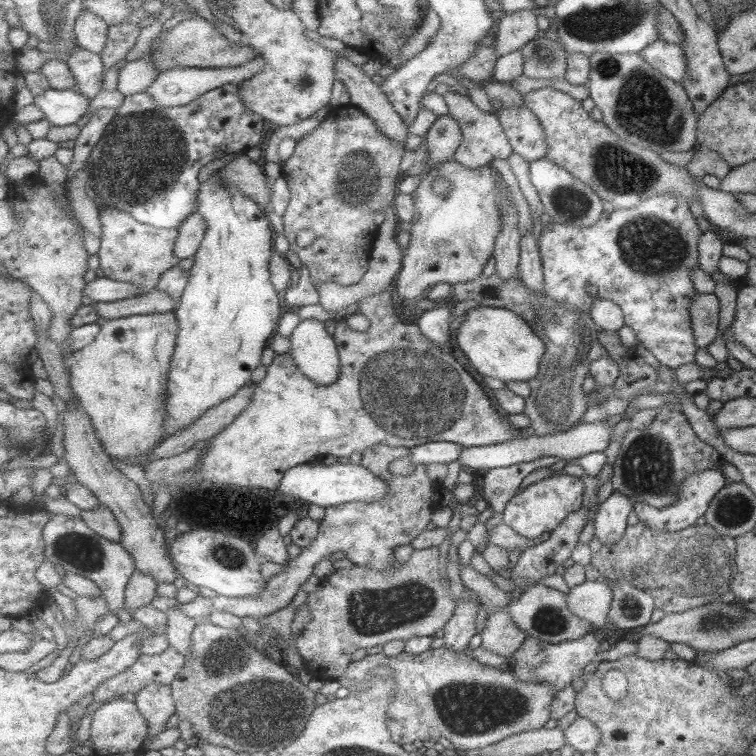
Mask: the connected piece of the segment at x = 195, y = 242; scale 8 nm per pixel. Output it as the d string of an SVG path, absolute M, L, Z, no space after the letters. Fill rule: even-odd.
M197 210L182 227L179 228L177 256L183 260L197 256L208 232L208 220Z

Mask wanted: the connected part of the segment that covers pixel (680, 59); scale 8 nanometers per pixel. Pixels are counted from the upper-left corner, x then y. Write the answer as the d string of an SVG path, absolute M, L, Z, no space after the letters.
M656 39L639 53L660 74L674 82L682 82L686 70L686 55L679 44Z

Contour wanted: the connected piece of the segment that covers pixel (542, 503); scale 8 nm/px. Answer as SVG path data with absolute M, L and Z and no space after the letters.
M556 473L526 487L518 493L508 505L505 523L515 528L522 536L534 540L541 538L544 532L553 533L571 512L582 506L583 482L576 476Z

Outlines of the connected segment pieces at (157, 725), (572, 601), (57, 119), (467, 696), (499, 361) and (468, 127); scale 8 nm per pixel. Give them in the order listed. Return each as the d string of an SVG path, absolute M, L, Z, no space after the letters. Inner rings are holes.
M152 683L139 690L136 694L136 701L151 721L151 736L148 742L156 740L160 732L164 732L168 726L168 720L177 714L177 700L173 685Z
M586 580L570 589L567 600L570 610L576 616L587 620L594 628L604 629L614 592L606 581Z
M51 87L36 96L35 104L45 113L52 125L70 126L78 124L90 110L92 98L76 89L56 89Z
M446 646L429 650L424 654L412 654L408 651L395 657L389 657L384 652L371 654L364 660L353 661L348 672L338 680L352 693L365 691L370 674L376 667L382 665L390 666L398 680L404 682L400 689L395 689L395 701L390 707L389 719L394 741L400 745L430 739L440 742L445 737L458 751L468 752L488 748L522 732L544 728L546 722L552 718L552 704L557 690L549 682L520 680L515 674L515 669L504 671L488 666L468 656L466 652L456 652Z
M480 306L470 309L466 317L456 331L457 343L480 373L505 382L509 380L529 382L540 375L540 372L545 372L544 358L551 346L539 336L537 330L524 316L508 308Z
M442 83L438 85L436 90L447 98L450 114L460 123L465 134L462 144L455 149L454 160L461 162L468 168L482 168L490 165L496 158L510 158L514 154L515 148L504 128L501 116L482 110L476 106L470 95L463 96L453 92L450 87L450 85Z

